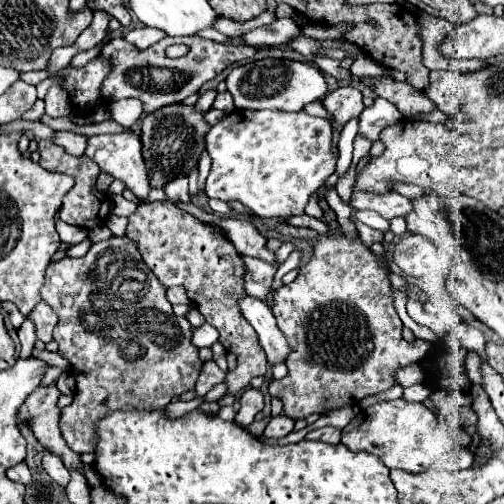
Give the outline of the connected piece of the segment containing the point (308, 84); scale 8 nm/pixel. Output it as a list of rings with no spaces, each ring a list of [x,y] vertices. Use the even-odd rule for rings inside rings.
[[[261,59],[247,65],[239,65],[227,75],[225,81],[237,109],[301,111],[307,103],[319,101],[327,95],[327,81],[321,69],[313,63],[291,59]]]

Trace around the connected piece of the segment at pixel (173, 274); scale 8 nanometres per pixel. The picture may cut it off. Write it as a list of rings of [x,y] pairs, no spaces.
[[[153,201],[137,207],[137,213],[129,217],[125,233],[139,249],[147,267],[161,279],[165,289],[181,285],[187,297],[197,305],[201,315],[219,331],[219,343],[237,355],[237,369],[225,375],[227,395],[235,395],[249,387],[251,379],[265,375],[267,357],[259,345],[255,329],[243,319],[237,307],[237,297],[245,293],[243,289],[243,263],[231,241],[223,239],[211,227],[195,221],[189,213],[175,209],[169,201]]]

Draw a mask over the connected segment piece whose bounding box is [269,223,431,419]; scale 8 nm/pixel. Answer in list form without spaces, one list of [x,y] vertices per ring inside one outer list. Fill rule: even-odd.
[[[287,223],[275,227],[283,239],[307,239],[313,243],[313,257],[299,267],[299,275],[293,283],[283,285],[275,293],[273,307],[277,325],[291,351],[287,357],[289,373],[281,381],[271,383],[269,393],[283,401],[283,411],[291,419],[307,419],[311,413],[325,415],[341,407],[351,407],[367,395],[379,395],[395,385],[393,373],[397,373],[397,369],[425,359],[431,351],[431,343],[427,341],[415,339],[413,343],[407,343],[401,337],[403,325],[395,313],[393,297],[389,297],[389,271],[379,257],[363,245],[359,237],[349,239],[343,229],[337,233],[331,225],[327,227],[327,233],[317,233],[309,227],[291,227]]]

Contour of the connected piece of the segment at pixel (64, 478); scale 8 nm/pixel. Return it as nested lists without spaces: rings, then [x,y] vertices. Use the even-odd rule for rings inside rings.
[[[45,451],[45,457],[43,457],[43,467],[45,471],[49,473],[51,479],[55,479],[59,485],[67,485],[69,483],[69,471],[67,467],[61,463],[61,459],[49,451]]]

